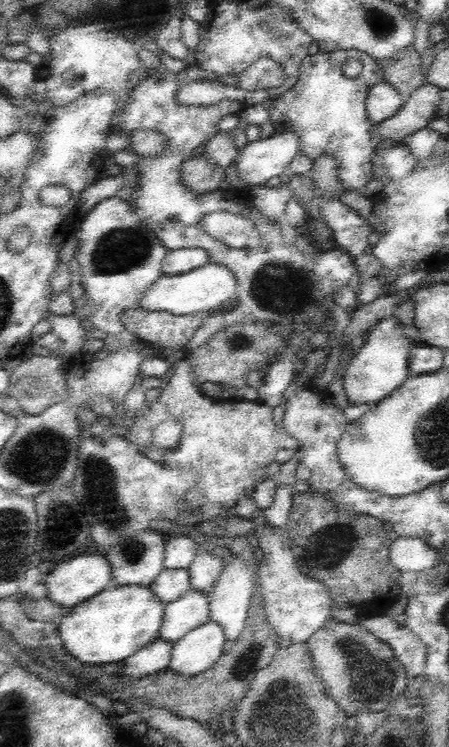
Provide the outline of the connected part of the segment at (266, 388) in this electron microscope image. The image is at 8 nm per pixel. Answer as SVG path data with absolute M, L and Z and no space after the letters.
M280 360L265 369L265 380L258 387L258 402L274 408L284 403L283 394L292 383L296 369L292 360Z

